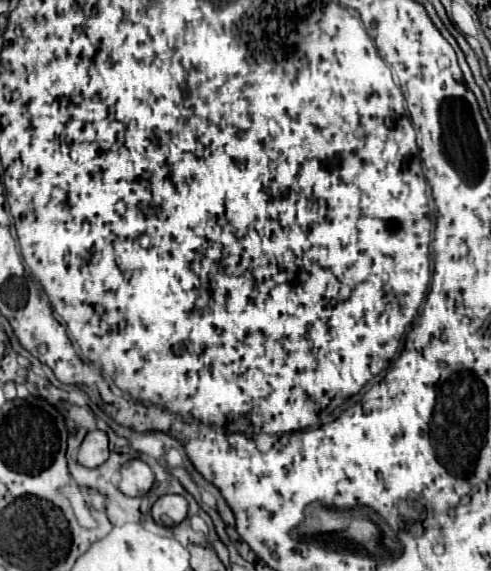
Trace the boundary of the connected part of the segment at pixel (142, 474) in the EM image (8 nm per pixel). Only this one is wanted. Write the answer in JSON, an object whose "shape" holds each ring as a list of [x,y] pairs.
{"shape":[[[130,459],[128,463],[122,465],[120,473],[122,473],[122,481],[118,487],[122,493],[130,497],[146,495],[154,483],[154,471],[142,459]]]}

